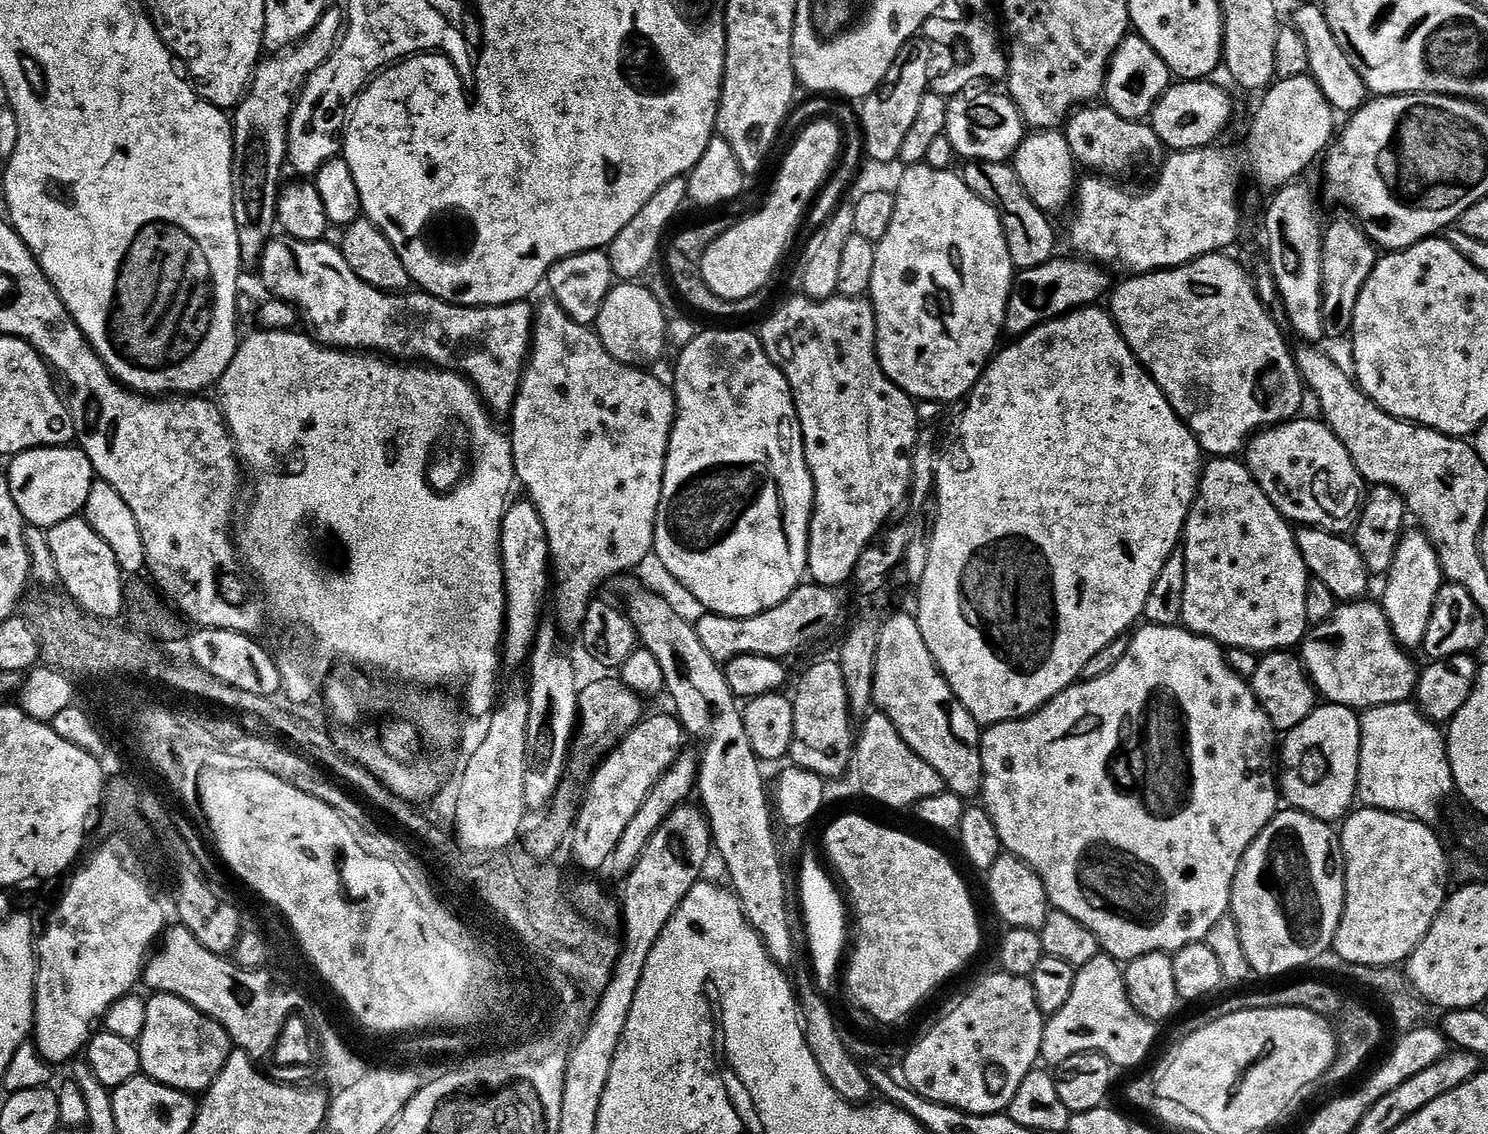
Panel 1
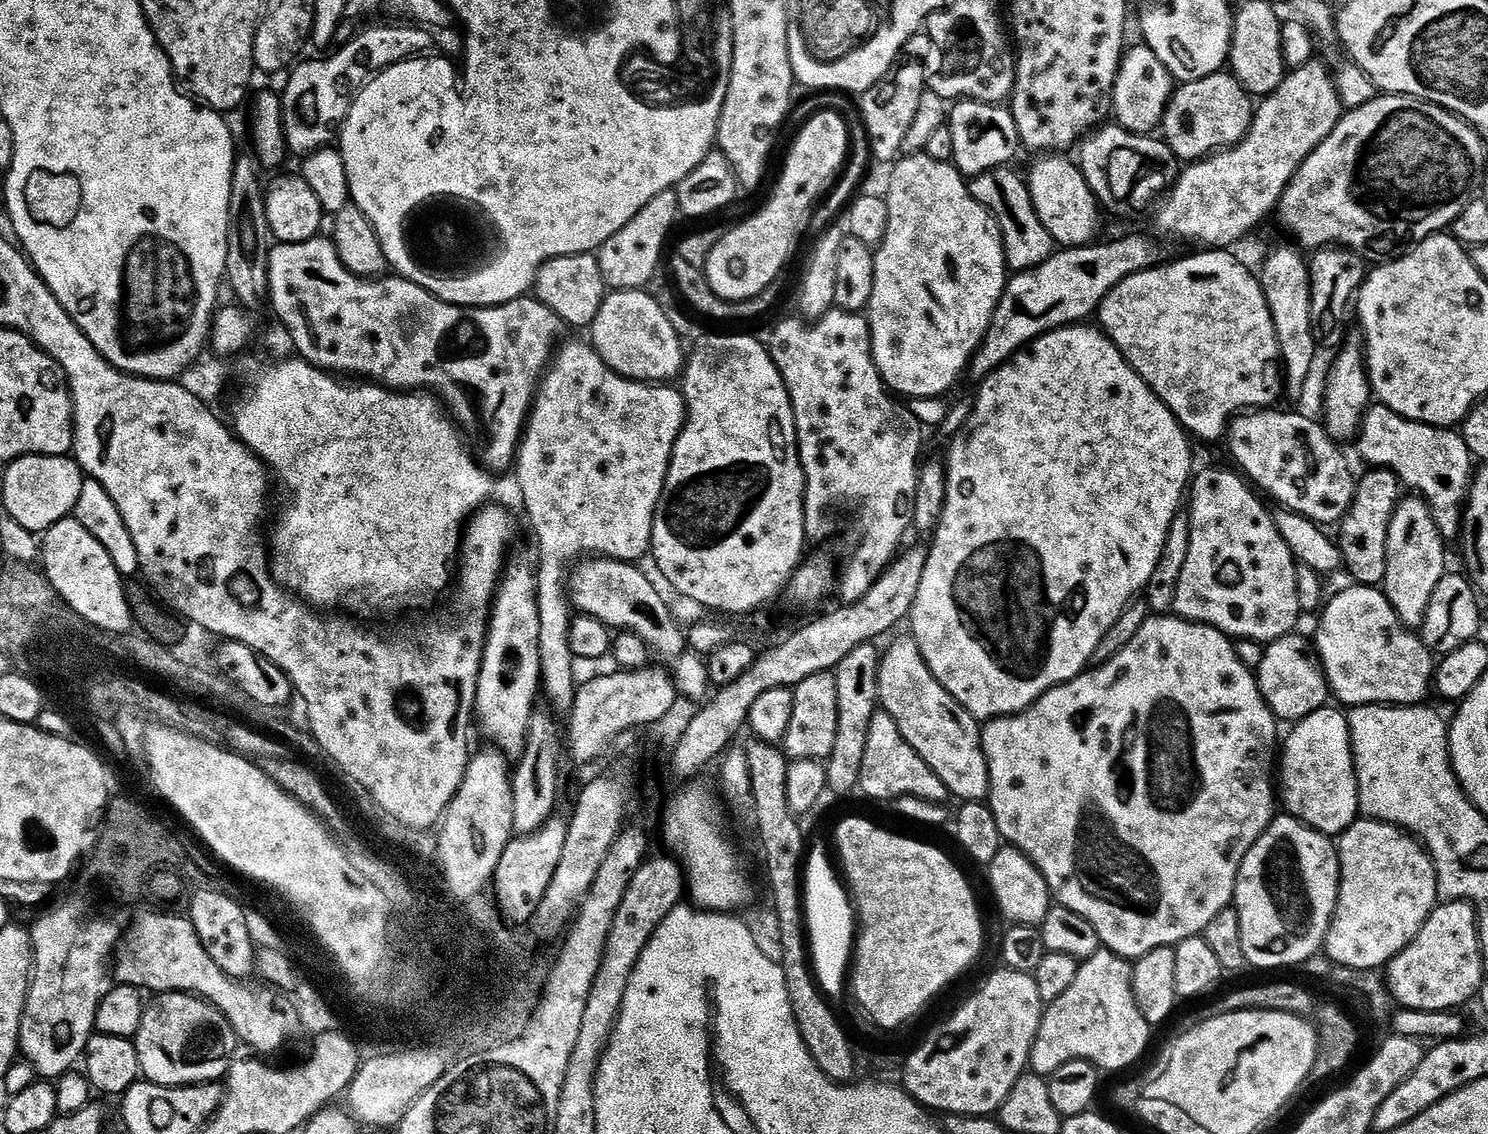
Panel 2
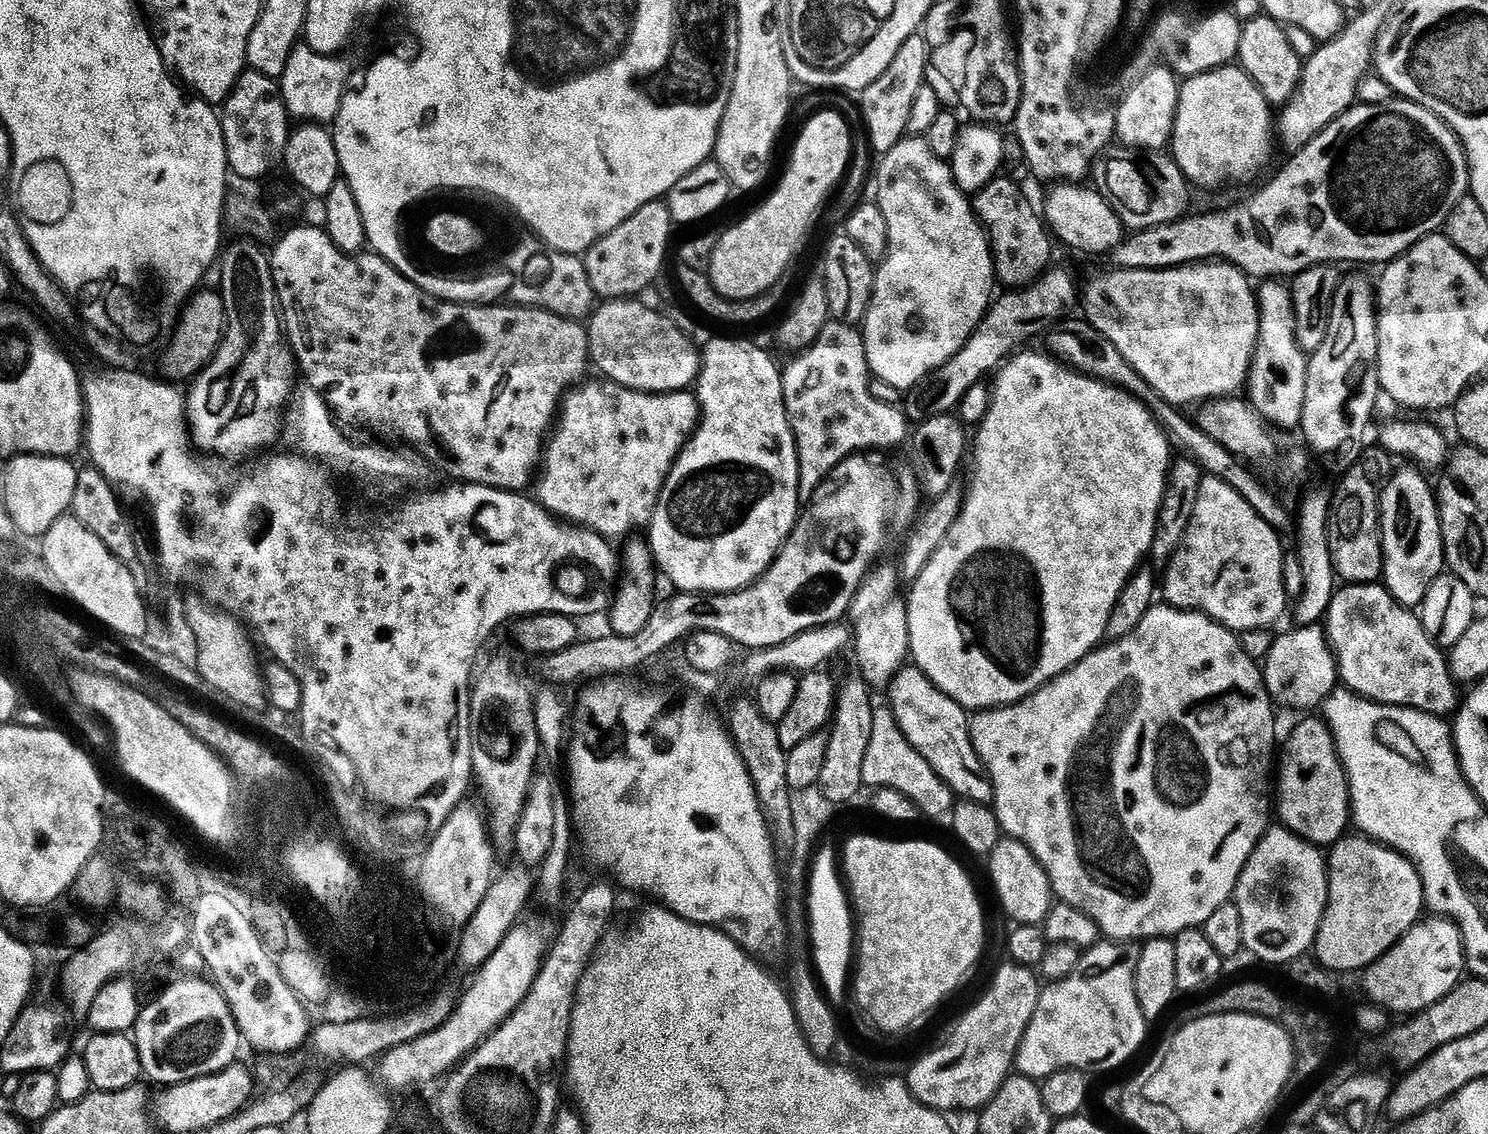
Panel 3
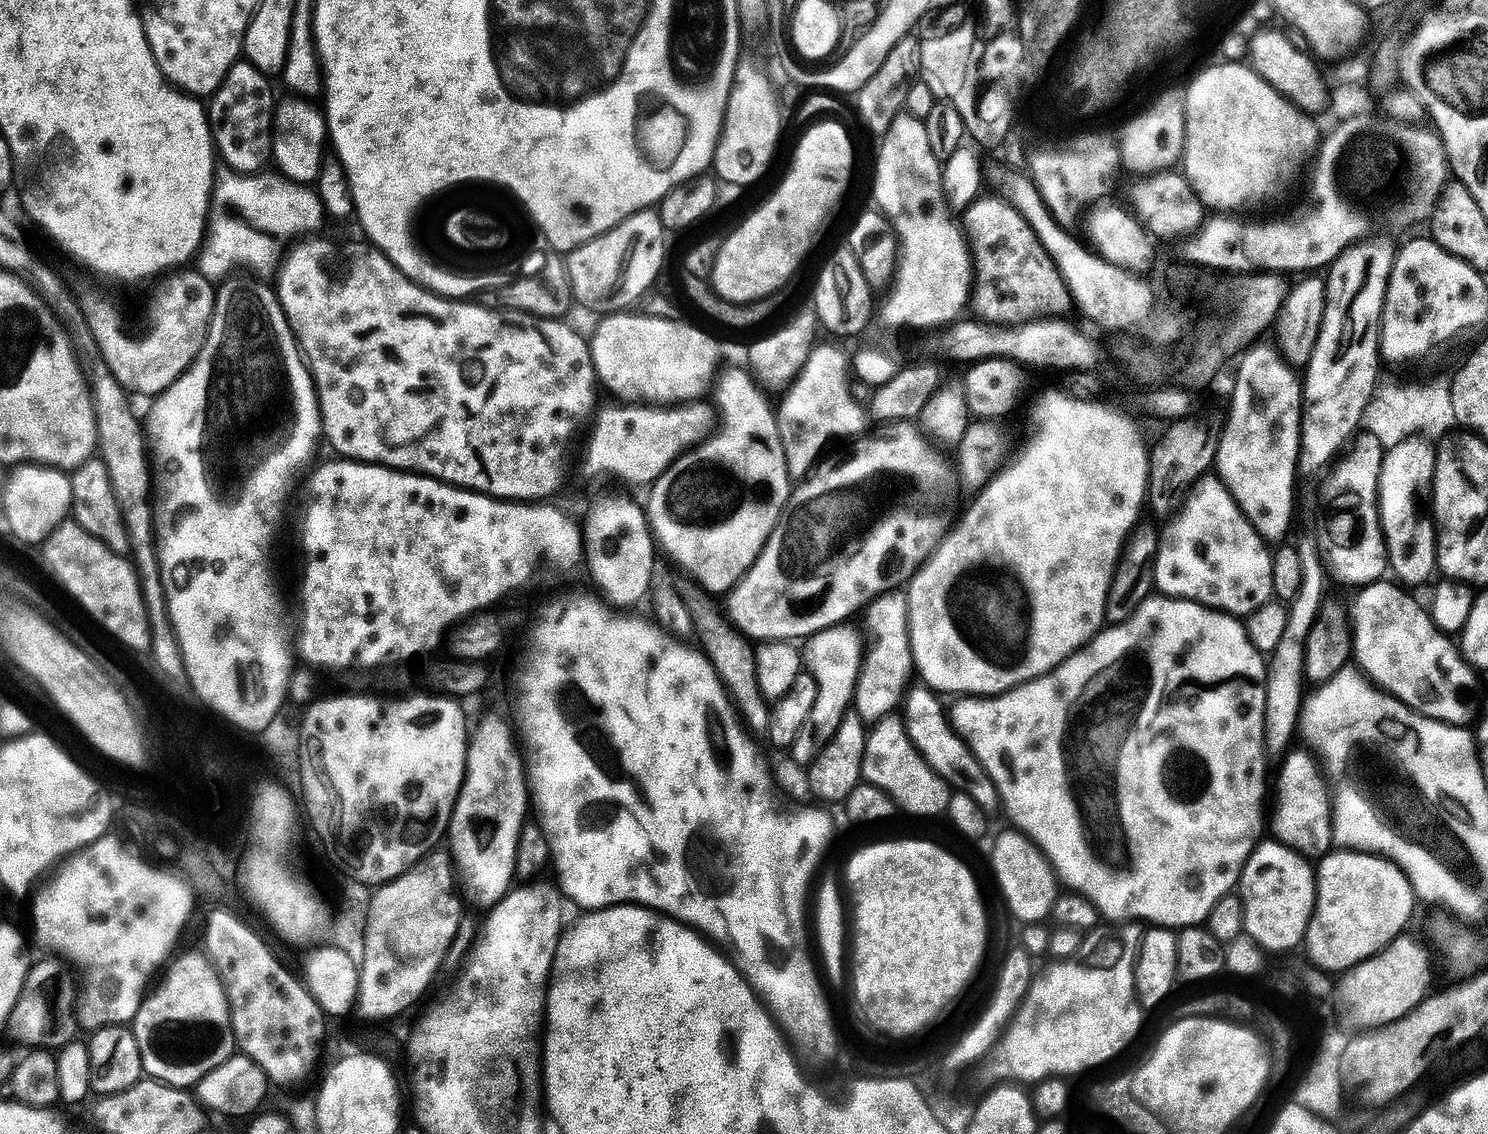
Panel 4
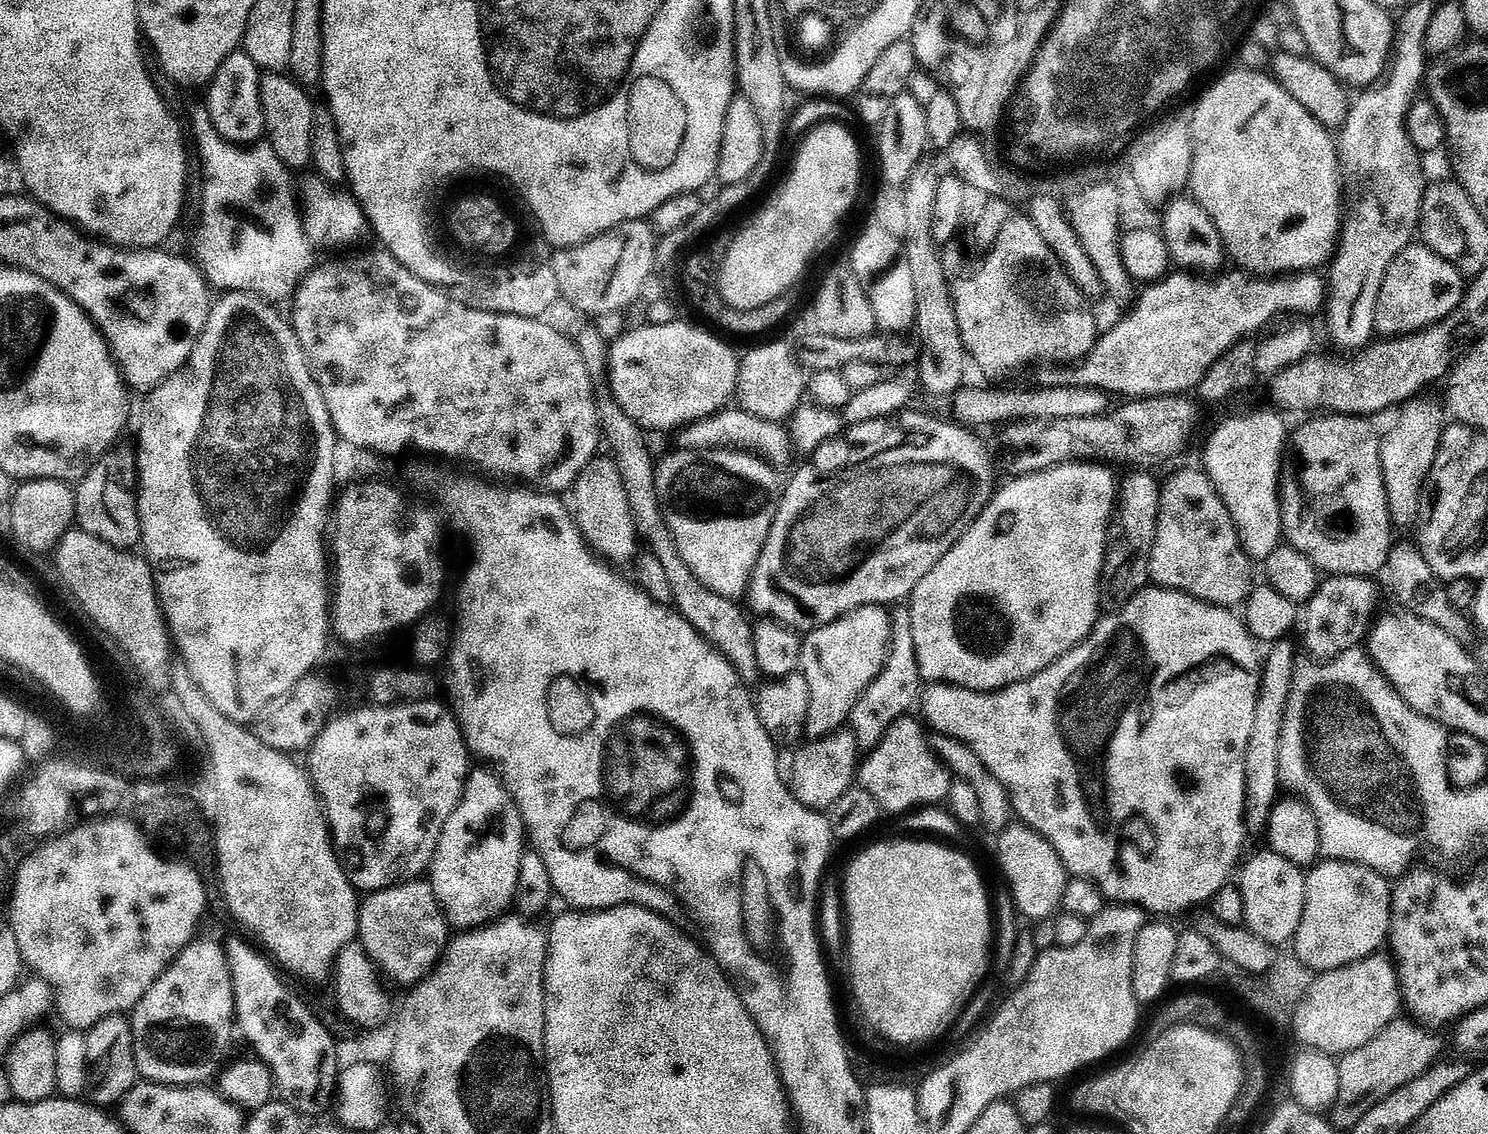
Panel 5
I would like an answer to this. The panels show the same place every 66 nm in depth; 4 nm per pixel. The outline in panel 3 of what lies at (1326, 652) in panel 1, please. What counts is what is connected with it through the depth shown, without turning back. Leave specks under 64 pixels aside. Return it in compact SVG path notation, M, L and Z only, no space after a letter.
M1383 583L1341 587L1328 607L1326 629L1339 668L1339 683L1348 691L1358 693L1365 700L1399 708L1416 708L1441 718L1451 717L1460 708L1462 692L1460 696L1461 689L1448 668L1449 657L1445 649L1424 629L1421 617L1413 609L1402 607Z

